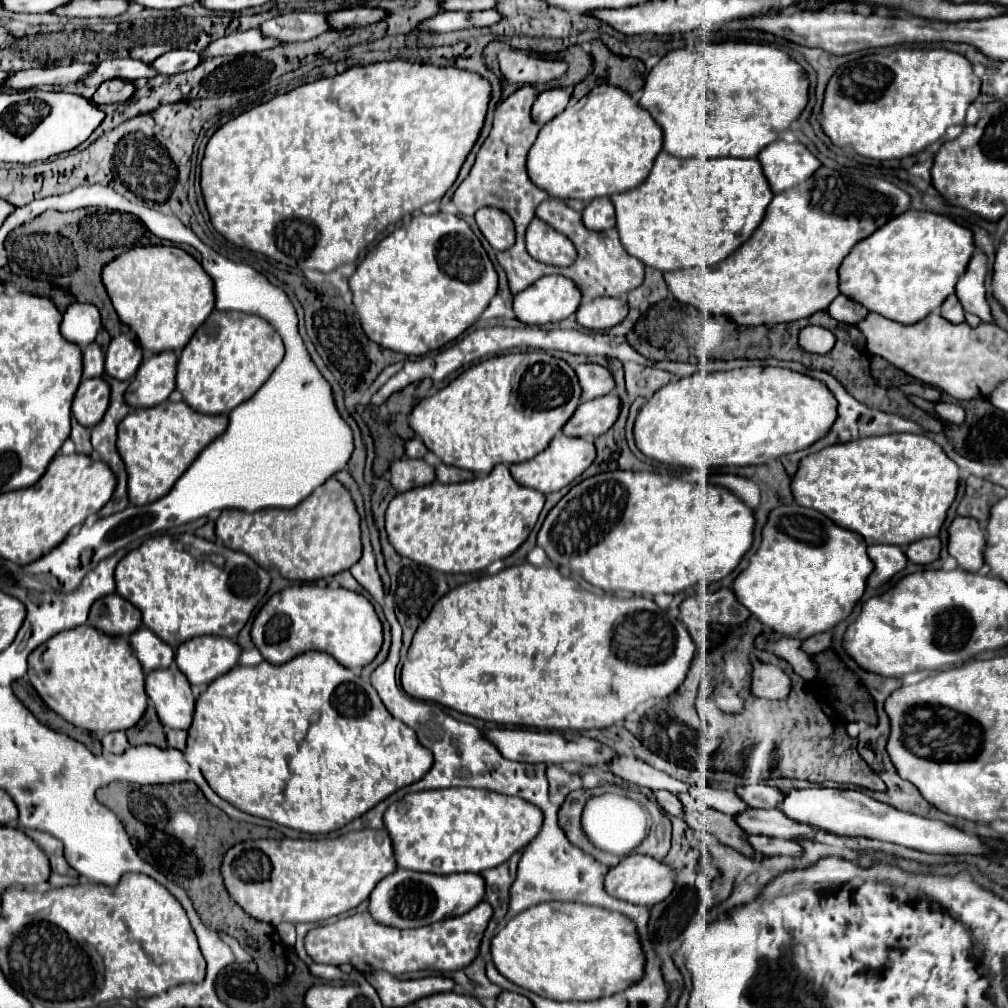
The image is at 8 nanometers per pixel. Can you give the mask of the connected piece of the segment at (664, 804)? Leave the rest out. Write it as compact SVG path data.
M653 791L653 797L655 801L659 803L659 807L669 813L669 815L677 815L677 817L683 817L683 807L681 807L681 801L669 793L669 791Z

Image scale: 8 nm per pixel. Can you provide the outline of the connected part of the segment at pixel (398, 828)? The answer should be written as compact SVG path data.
M471 787L407 793L403 799L391 803L383 815L385 829L393 841L397 867L437 873L437 875L449 875L461 871L481 873L485 869L505 863L515 851L525 847L539 833L541 821L543 821L543 813L535 805L527 803L525 799L501 795L487 789L471 789Z

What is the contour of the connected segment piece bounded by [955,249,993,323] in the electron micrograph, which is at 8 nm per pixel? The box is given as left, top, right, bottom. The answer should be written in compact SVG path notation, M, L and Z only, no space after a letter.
M975 249L965 273L955 285L955 295L967 313L981 317L981 321L991 323L991 311L985 301L985 275L987 275L987 257L983 251Z

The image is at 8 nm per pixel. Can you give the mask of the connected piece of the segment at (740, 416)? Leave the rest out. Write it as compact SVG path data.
M745 367L721 371L721 373L695 373L679 381L671 381L661 387L641 409L633 425L635 445L649 459L681 465L691 469L701 467L725 467L725 465L763 465L769 459L793 453L797 449L809 447L813 441L825 435L829 425L835 421L837 401L829 395L829 389L781 367Z

